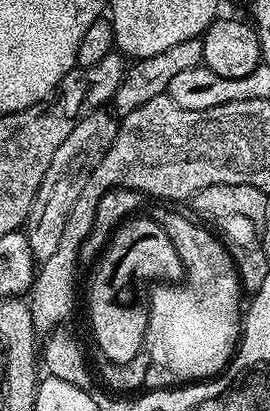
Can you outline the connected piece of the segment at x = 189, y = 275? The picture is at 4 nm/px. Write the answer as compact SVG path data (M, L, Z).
M157 208L151 212L152 219L160 224L161 228L171 238L175 250L181 259L183 279L180 283L165 282L147 296L149 321L145 331L144 351L149 353L150 361L157 364L165 372L178 376L181 382L204 382L214 376L221 375L233 359L234 352L241 339L243 327L243 293L241 280L237 277L237 268L233 259L229 257L228 247L221 244L196 219L184 216L181 212L164 212Z

